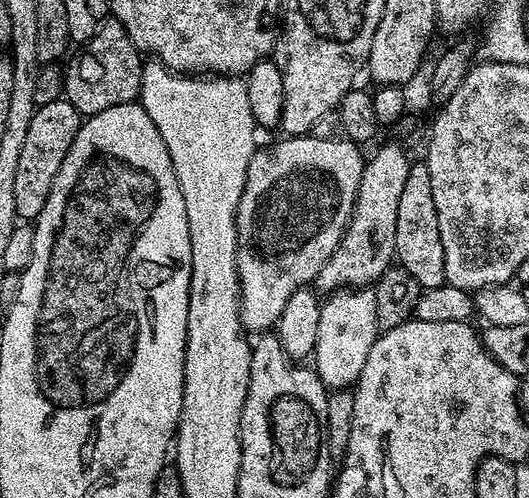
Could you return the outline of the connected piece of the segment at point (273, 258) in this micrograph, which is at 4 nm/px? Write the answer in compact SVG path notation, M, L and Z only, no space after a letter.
M309 134L306 136L290 136L287 138L280 138L277 144L272 144L269 148L264 146L257 147L256 153L250 158L250 166L246 170L246 186L242 190L242 198L238 202L238 210L236 211L236 229L238 230L238 278L240 279L240 320L243 322L245 329L252 334L264 334L269 330L275 329L279 322L279 316L282 310L285 309L286 302L289 301L290 296L298 291L299 288L307 288L315 281L318 270L322 270L322 266L326 266L326 262L330 258L330 254L334 254L334 250L340 245L340 240L343 238L345 232L348 231L348 221L352 218L352 211L356 205L356 195L358 195L358 182L362 182L362 170L364 169L366 160L362 155L360 157L361 149L357 147L353 141L347 138L339 138L340 140L323 140L322 137L316 136L317 134Z

